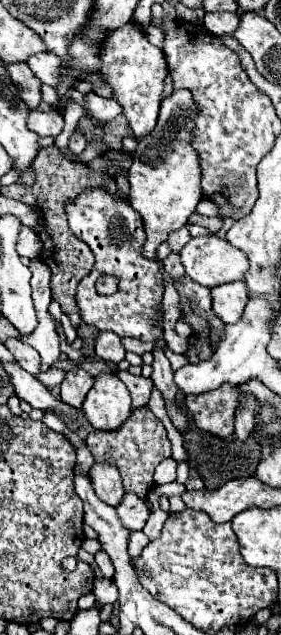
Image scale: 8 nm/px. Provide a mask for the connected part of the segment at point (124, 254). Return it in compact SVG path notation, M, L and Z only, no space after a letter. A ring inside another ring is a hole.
M89 189L83 197L77 197L67 205L69 227L83 239L93 255L95 265L87 279L79 281L75 301L81 321L97 327L99 331L113 331L119 337L133 337L139 341L157 341L163 335L163 319L159 315L161 297L165 291L163 271L157 261L149 261L141 255L145 233L143 221L129 207L127 201L111 201L103 189ZM99 275L115 275L119 279L119 291L115 295L97 295L95 281Z

